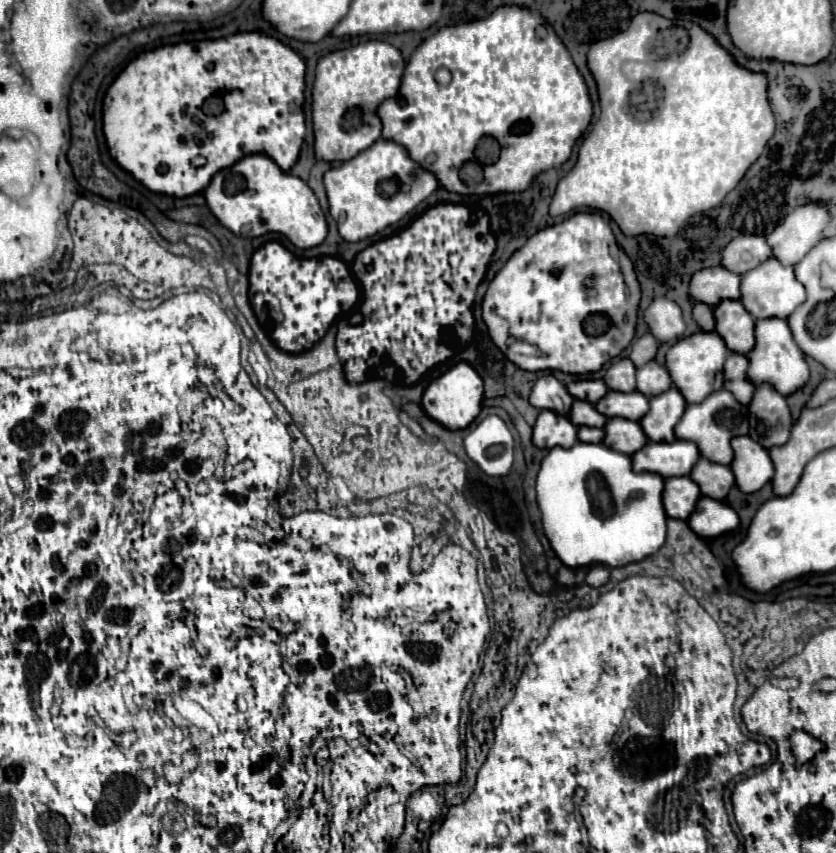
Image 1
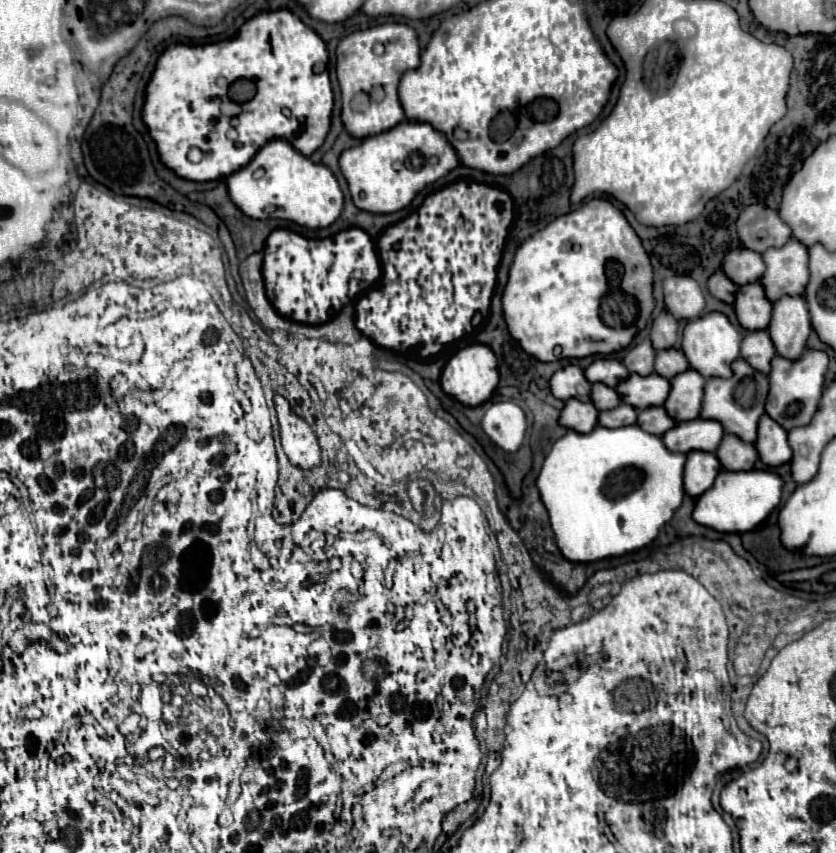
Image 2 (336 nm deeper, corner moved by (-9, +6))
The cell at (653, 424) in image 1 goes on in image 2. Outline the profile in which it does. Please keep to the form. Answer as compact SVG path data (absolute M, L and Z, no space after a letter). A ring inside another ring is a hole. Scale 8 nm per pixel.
M695 369L679 373L671 379L671 393L663 407L675 421L697 419L703 401L703 385L705 379Z

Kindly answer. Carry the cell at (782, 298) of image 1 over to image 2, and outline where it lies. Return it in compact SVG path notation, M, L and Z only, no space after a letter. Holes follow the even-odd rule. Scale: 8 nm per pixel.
M791 237L783 247L769 247L763 253L767 271L761 277L769 301L783 295L803 295L809 281L807 247Z

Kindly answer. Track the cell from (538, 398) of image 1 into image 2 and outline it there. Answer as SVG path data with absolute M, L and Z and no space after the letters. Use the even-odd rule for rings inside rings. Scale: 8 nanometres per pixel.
M565 365L551 377L551 393L563 401L571 397L579 401L589 401L591 383L585 379L583 369L579 369L577 365Z

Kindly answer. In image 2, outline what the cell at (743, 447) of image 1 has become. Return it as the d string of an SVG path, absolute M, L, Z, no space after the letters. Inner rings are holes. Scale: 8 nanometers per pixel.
M769 415L761 417L759 421L759 437L755 445L761 461L769 467L777 467L781 463L791 461L793 451L787 443L787 431L777 425L777 421L773 421Z

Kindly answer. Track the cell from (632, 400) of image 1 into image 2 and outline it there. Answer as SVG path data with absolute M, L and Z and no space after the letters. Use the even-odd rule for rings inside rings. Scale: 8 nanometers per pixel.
M631 373L615 389L621 395L621 401L633 405L635 409L645 409L645 407L653 407L653 405L663 405L669 395L671 383L669 383L669 379L665 379L657 373L651 373L647 377Z

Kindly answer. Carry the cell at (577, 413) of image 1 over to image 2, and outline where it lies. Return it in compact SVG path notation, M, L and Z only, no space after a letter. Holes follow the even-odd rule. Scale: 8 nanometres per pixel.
M595 383L593 389L591 389L591 399L593 399L593 405L597 405L599 411L605 411L605 409L613 409L619 405L619 393L603 383Z

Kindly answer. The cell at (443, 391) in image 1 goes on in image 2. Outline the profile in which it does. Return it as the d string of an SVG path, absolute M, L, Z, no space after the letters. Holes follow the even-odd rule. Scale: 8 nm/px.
M473 343L473 345L467 345L465 349L461 349L459 353L455 353L445 369L443 369L443 375L441 375L441 387L447 395L459 399L463 405L469 405L469 407L477 407L481 403L485 403L491 393L495 391L499 383L499 371L497 371L497 359L495 359L495 353L483 345L483 343Z

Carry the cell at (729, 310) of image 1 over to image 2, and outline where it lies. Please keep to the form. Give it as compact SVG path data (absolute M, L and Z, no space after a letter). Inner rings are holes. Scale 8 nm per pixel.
M759 281L739 287L735 299L735 313L745 329L767 329L771 321L771 307L773 305L765 295L765 287Z

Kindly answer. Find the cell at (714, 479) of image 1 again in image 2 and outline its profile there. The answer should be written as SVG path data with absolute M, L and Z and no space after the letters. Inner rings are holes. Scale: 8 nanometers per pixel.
M727 433L717 447L717 457L729 471L749 471L755 467L757 461L757 449L753 443L741 441L737 435Z

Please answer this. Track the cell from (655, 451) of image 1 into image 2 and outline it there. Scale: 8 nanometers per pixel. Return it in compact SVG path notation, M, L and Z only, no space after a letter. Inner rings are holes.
M697 419L697 421L677 423L673 429L669 429L669 433L663 435L663 441L667 449L679 451L679 453L689 453L693 449L715 451L723 435L725 435L725 429L719 421Z

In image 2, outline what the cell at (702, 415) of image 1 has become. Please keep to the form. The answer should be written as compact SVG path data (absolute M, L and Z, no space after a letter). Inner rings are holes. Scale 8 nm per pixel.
M745 359L733 361L733 375L729 379L709 377L705 383L705 405L701 407L701 417L721 421L727 433L737 433L743 441L757 439L757 423L765 413L765 399L769 393L769 379L761 371L753 369Z

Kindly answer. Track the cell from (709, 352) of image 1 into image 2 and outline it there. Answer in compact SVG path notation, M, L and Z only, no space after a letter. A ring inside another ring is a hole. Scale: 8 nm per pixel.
M711 311L685 325L681 347L683 347L683 353L689 357L691 367L697 369L703 377L729 377L731 363L739 357L741 339L743 339L741 333L733 327L727 315L719 311Z

